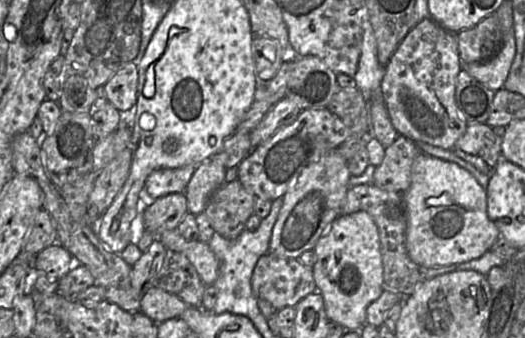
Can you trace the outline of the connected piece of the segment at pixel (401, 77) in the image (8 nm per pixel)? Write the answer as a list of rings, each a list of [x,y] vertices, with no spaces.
[[[425,18],[406,34],[385,68],[380,89],[398,134],[452,150],[468,126],[455,99],[457,76],[463,69],[456,34]]]

